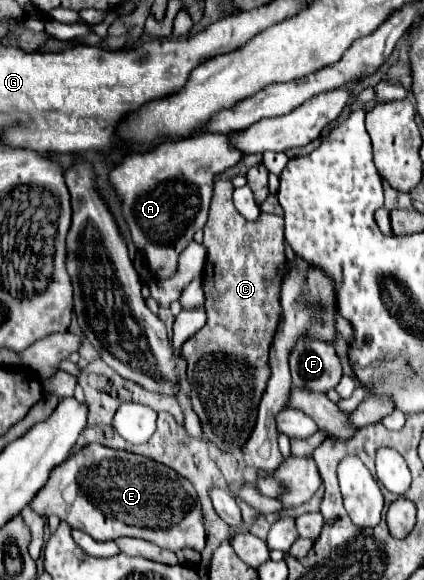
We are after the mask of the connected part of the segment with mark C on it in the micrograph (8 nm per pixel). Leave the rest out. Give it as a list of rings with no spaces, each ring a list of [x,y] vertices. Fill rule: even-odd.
[[[230,180],[214,184],[208,222],[204,226],[204,246],[208,250],[208,266],[204,268],[206,316],[208,322],[182,346],[182,356],[188,364],[190,400],[202,422],[204,436],[224,452],[242,450],[250,430],[254,430],[260,396],[270,378],[268,348],[280,322],[280,280],[286,264],[284,254],[284,220],[280,216],[261,212],[256,222],[248,222],[232,204],[234,186]]]

